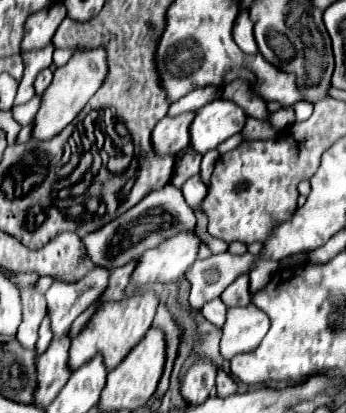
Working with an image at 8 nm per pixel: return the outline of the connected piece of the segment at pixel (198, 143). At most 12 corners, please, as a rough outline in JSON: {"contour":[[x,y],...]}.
{"contour":[[214,99],[196,111],[190,145],[216,149],[246,125],[232,101]]}

